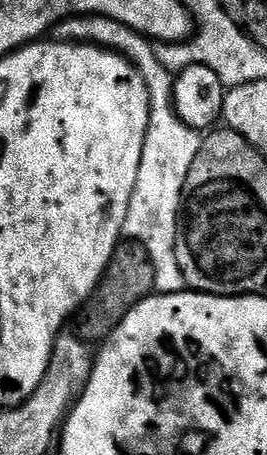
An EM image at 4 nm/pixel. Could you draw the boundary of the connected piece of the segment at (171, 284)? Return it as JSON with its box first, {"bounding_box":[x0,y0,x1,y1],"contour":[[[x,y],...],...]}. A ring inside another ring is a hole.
{"bounding_box":[51,16,203,293],"contour":[[[68,16],[53,25],[51,36],[58,44],[80,42],[119,52],[137,67],[143,78],[149,91],[149,125],[123,232],[128,239],[136,240],[147,250],[155,266],[155,289],[158,293],[186,291],[183,270],[179,270],[179,258],[175,258],[177,214],[181,210],[183,182],[187,182],[187,170],[191,170],[191,162],[195,162],[195,154],[199,154],[203,136],[198,129],[183,123],[173,109],[174,77],[161,65],[154,45],[146,37],[109,16]]]}

